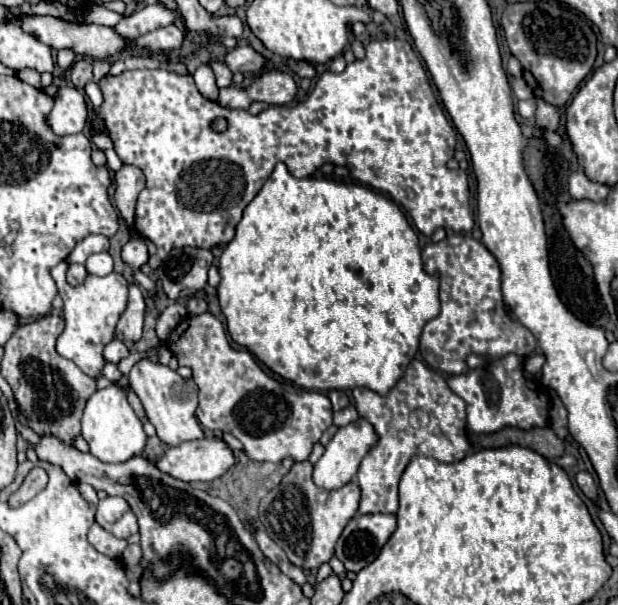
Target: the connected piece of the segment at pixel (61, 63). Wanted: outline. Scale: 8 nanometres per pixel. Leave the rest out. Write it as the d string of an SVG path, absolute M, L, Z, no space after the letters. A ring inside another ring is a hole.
M60 49L58 55L56 55L56 63L58 63L58 67L60 67L62 71L70 69L72 63L74 63L74 59L76 59L76 55L74 55L70 49Z

